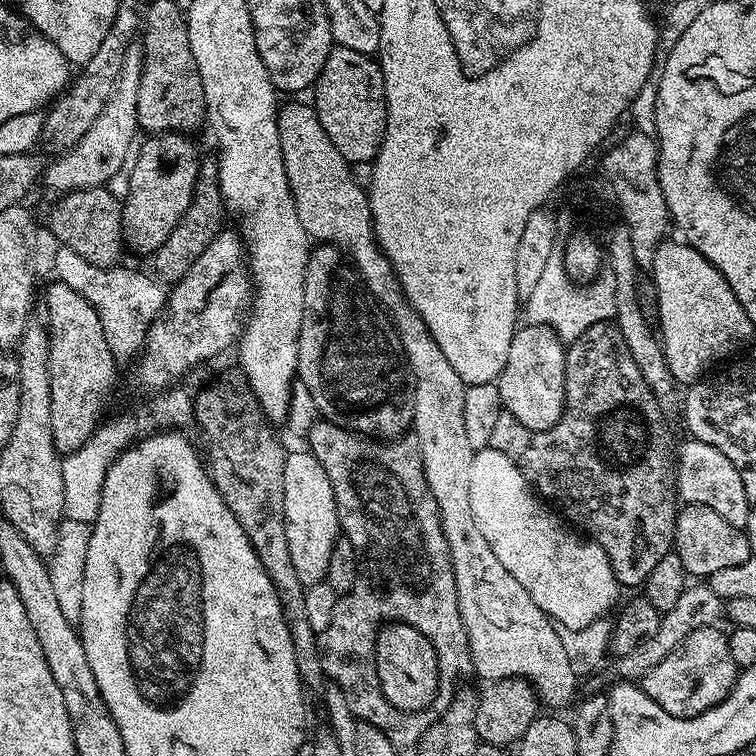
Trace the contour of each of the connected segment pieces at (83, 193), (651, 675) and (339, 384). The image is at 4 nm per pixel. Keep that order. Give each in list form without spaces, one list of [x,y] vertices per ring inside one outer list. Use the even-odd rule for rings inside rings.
[[[103,186],[99,188],[82,188],[71,191],[57,199],[57,204],[53,206],[52,213],[48,216],[48,228],[52,231],[52,236],[57,241],[57,245],[64,245],[86,258],[87,262],[94,266],[110,268],[121,263],[120,255],[126,252],[124,243],[124,213],[121,201],[116,200],[116,196],[111,192],[111,187]]]
[[[709,626],[702,630],[694,630],[694,634],[690,634],[677,648],[670,650],[670,654],[666,654],[666,658],[662,658],[662,662],[658,662],[654,670],[650,670],[639,680],[639,687],[643,688],[644,693],[654,702],[658,702],[658,706],[662,706],[666,714],[674,714],[678,718],[697,716],[718,706],[730,694],[730,690],[736,684],[738,669],[734,658],[730,658],[728,637],[718,629],[719,627]]]
[[[317,243],[308,253],[296,374],[299,383],[304,383],[313,406],[320,411],[319,415],[332,424],[381,440],[403,437],[411,429],[414,386],[402,342],[384,309],[368,293],[352,261],[332,244]]]

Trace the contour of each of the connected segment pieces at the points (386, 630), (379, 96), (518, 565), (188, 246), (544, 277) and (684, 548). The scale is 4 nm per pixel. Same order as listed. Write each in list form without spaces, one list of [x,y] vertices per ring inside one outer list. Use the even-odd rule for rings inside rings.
[[[399,622],[385,623],[376,633],[376,669],[384,697],[395,708],[409,714],[420,714],[416,712],[430,707],[442,685],[440,657],[441,653],[427,631]]]
[[[333,46],[326,58],[326,66],[322,66],[322,74],[315,82],[315,92],[314,107],[322,122],[322,130],[326,130],[330,142],[334,142],[334,146],[338,146],[338,154],[342,154],[342,158],[346,158],[348,163],[353,166],[360,162],[372,163],[382,146],[388,117],[386,94],[384,93],[384,71],[380,69],[379,63],[371,55],[359,53],[358,50]]]
[[[486,447],[481,452],[473,452],[470,462],[470,510],[474,510],[474,522],[478,530],[482,530],[482,538],[490,542],[490,550],[494,550],[498,562],[502,562],[502,566],[506,566],[506,570],[510,570],[510,574],[526,586],[526,594],[530,594],[530,598],[534,598],[534,602],[561,629],[589,627],[611,610],[618,585],[602,546],[589,542],[579,531],[569,527],[537,495],[514,461],[502,450]]]
[[[212,155],[198,162],[199,170],[195,178],[194,194],[191,202],[177,226],[170,232],[170,237],[153,253],[155,275],[165,283],[173,284],[186,276],[191,266],[194,266],[199,255],[210,246],[210,242],[223,229],[226,209],[222,198],[219,161]]]
[[[561,251],[552,252],[545,270],[538,278],[530,298],[524,301],[525,319],[531,324],[544,324],[555,329],[557,336],[569,344],[577,340],[598,321],[611,321],[616,314],[613,278],[610,274],[597,275],[587,286],[577,286],[565,269]]]
[[[684,504],[676,514],[676,529],[672,539],[674,551],[678,558],[682,558],[682,566],[685,573],[692,578],[707,578],[714,575],[717,570],[727,570],[730,566],[739,566],[754,555],[754,549],[748,541],[748,534],[745,529],[730,526],[726,518],[721,518],[710,506],[698,506],[697,504]]]

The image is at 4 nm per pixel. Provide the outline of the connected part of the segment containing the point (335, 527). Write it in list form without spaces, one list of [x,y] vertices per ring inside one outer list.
[[[289,451],[284,457],[284,521],[290,560],[299,580],[307,586],[321,583],[327,577],[330,554],[341,531],[334,486],[330,484],[322,462],[318,462],[311,451],[303,451]]]

